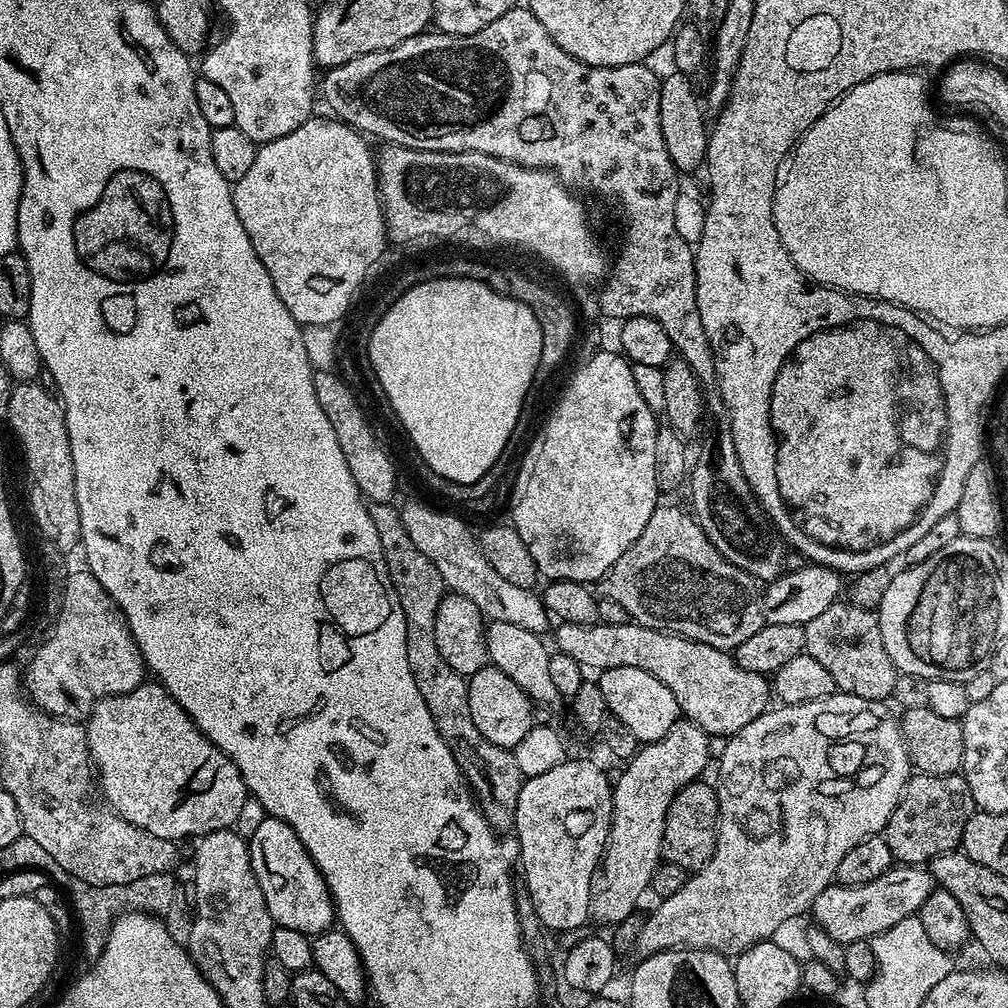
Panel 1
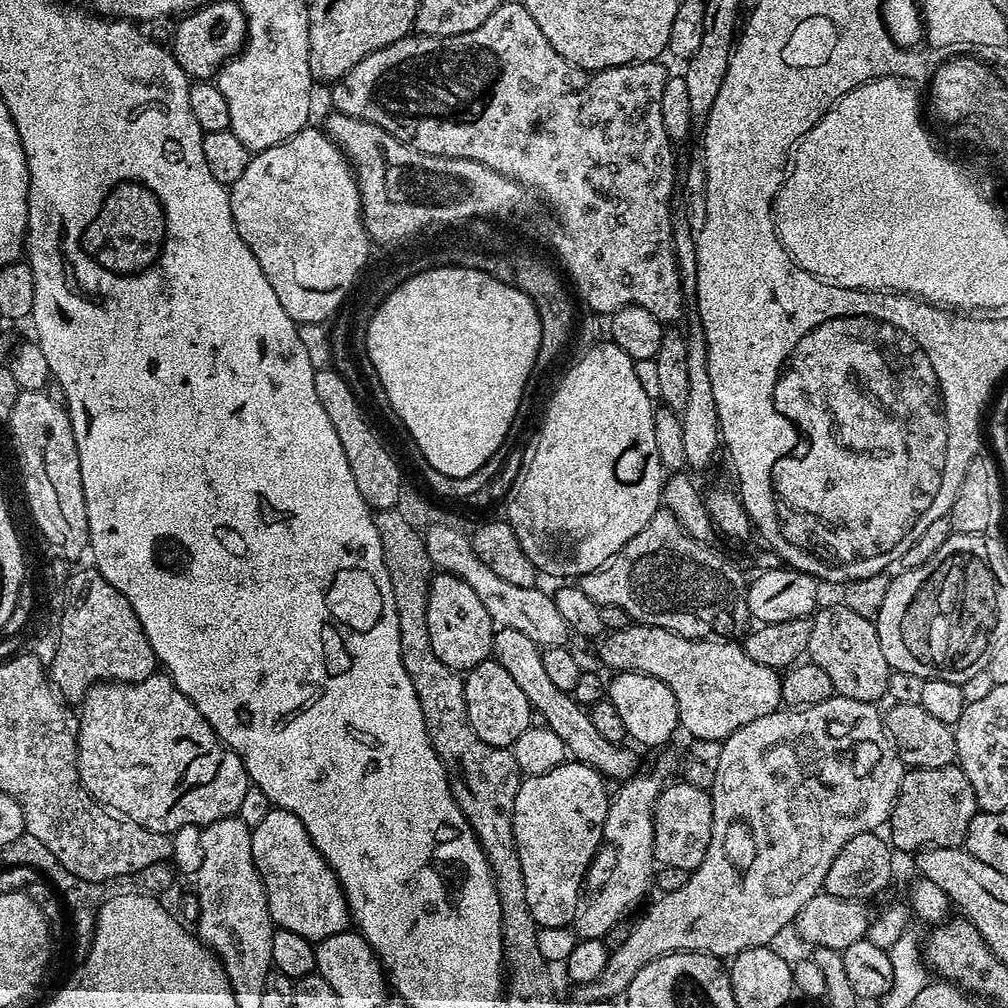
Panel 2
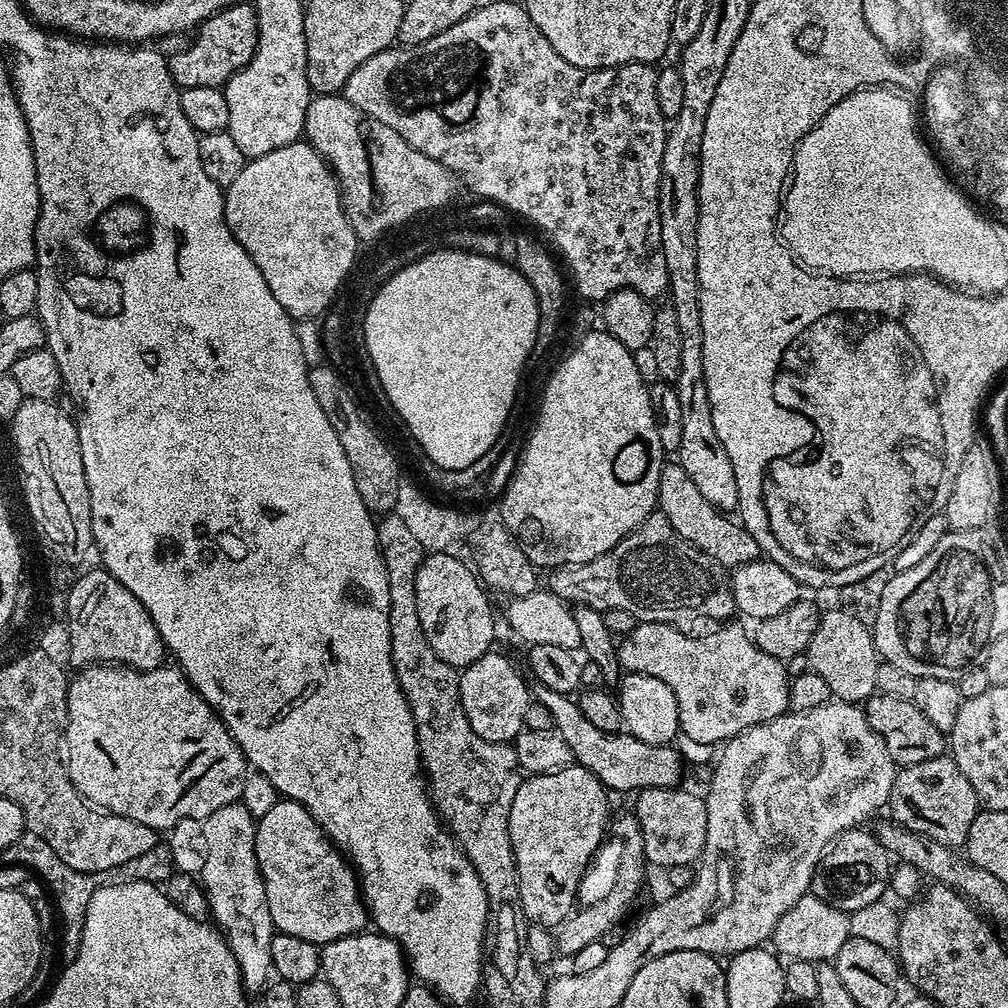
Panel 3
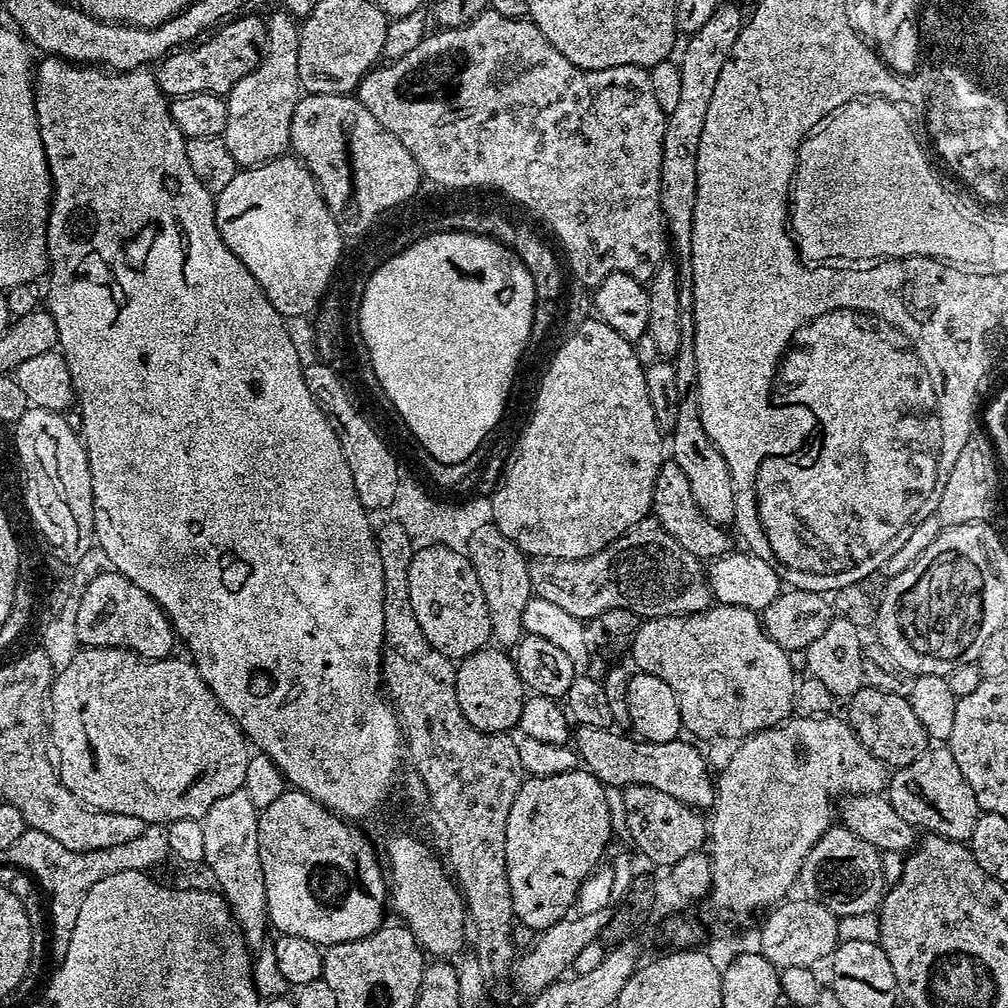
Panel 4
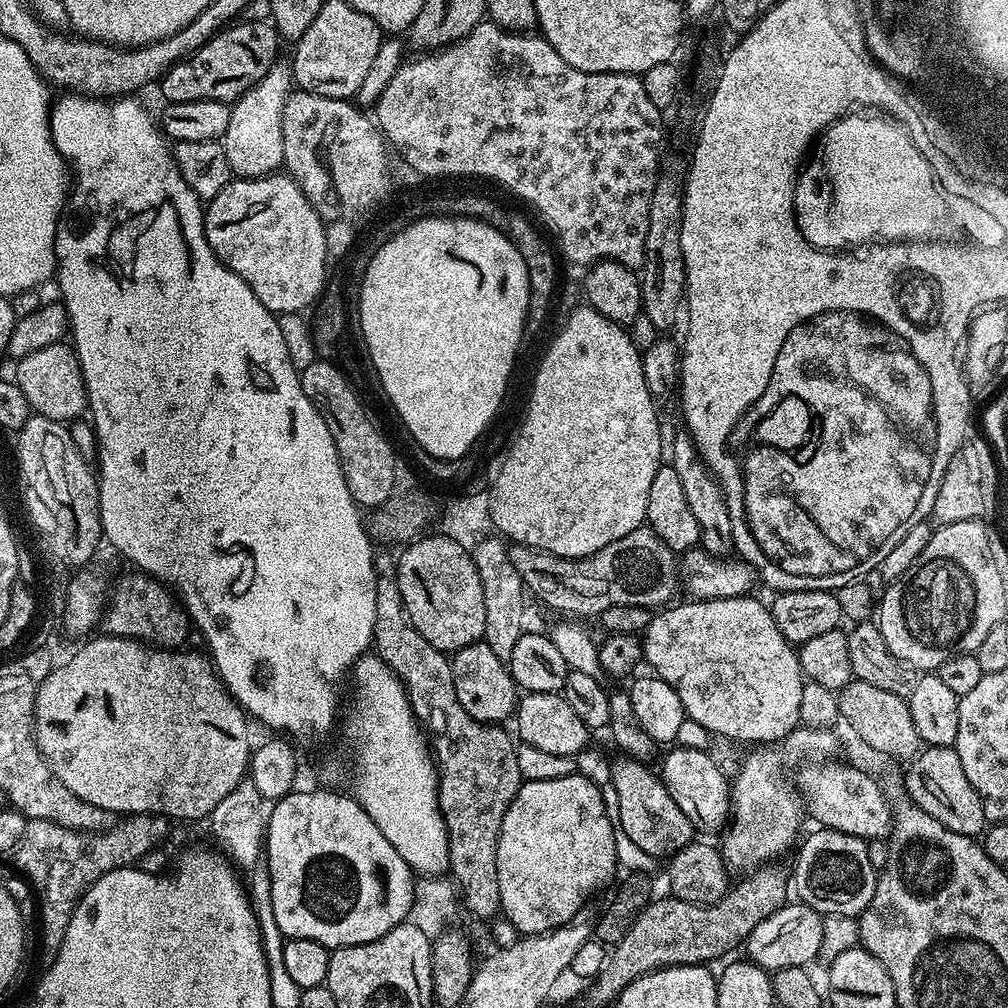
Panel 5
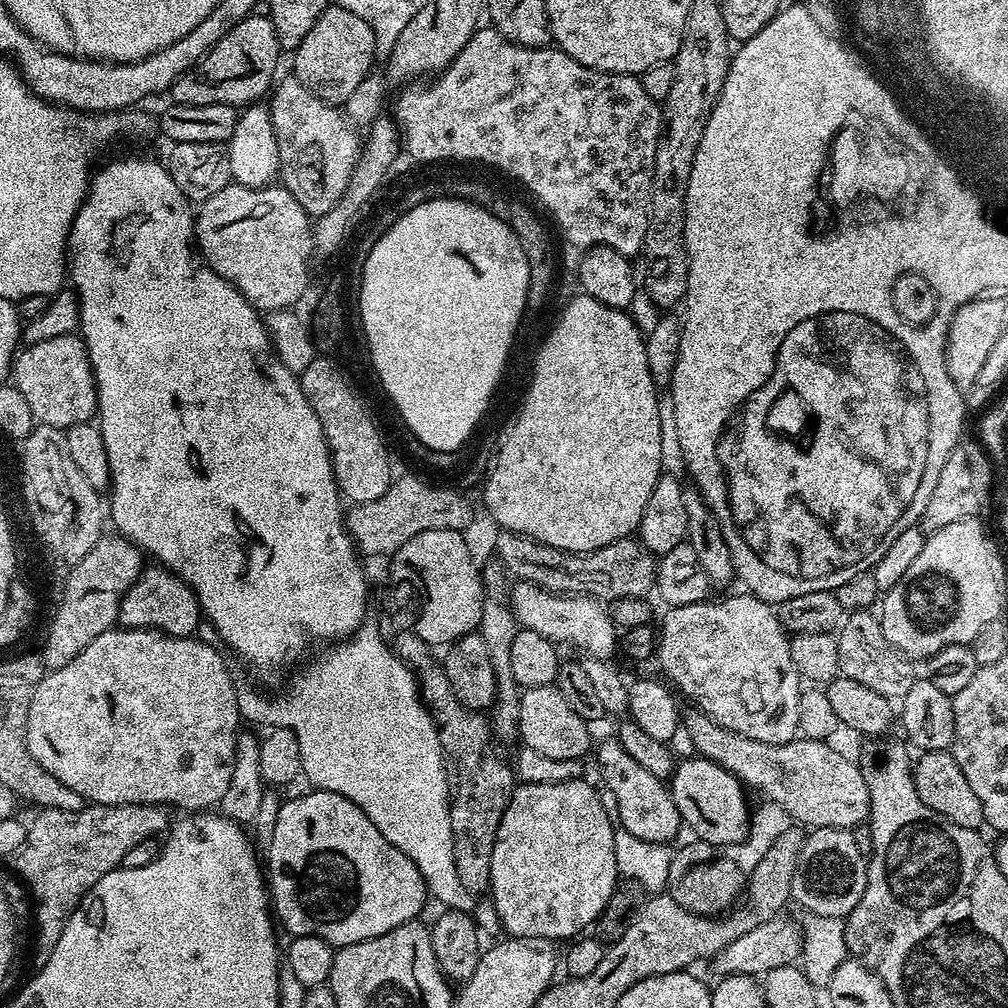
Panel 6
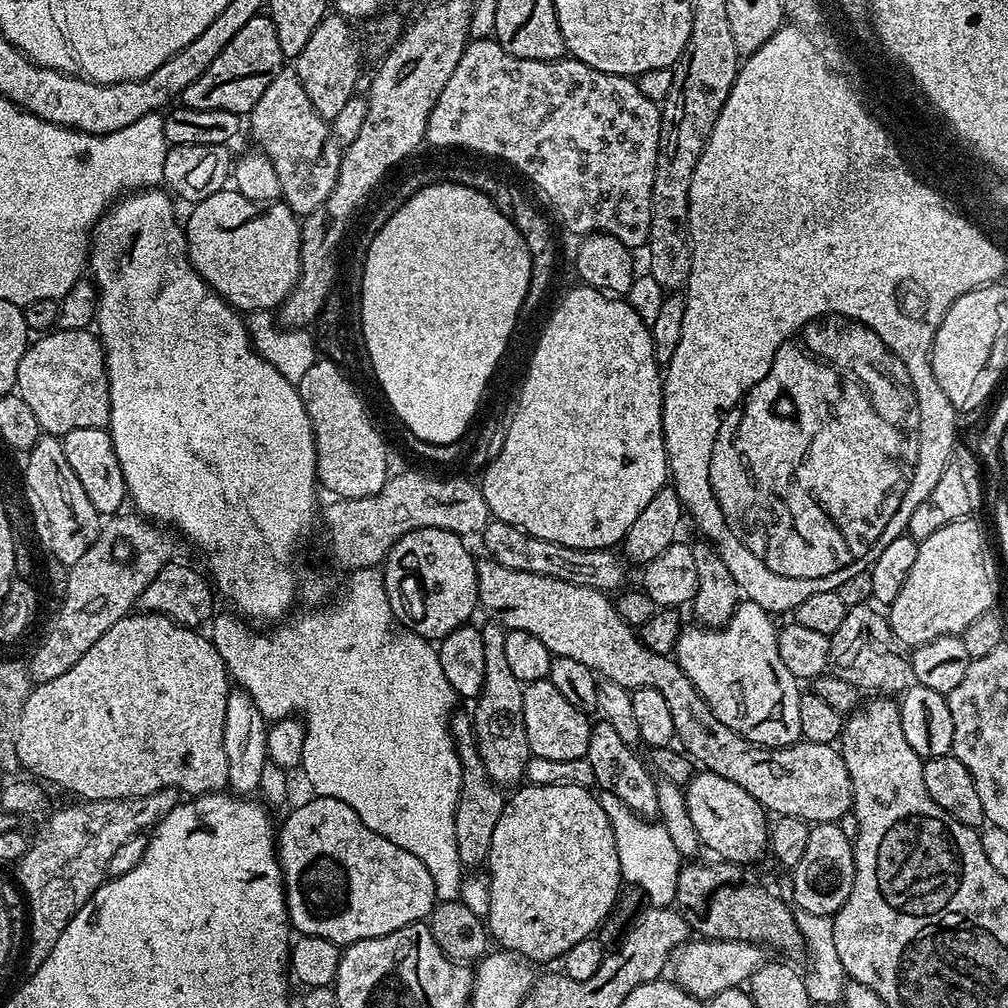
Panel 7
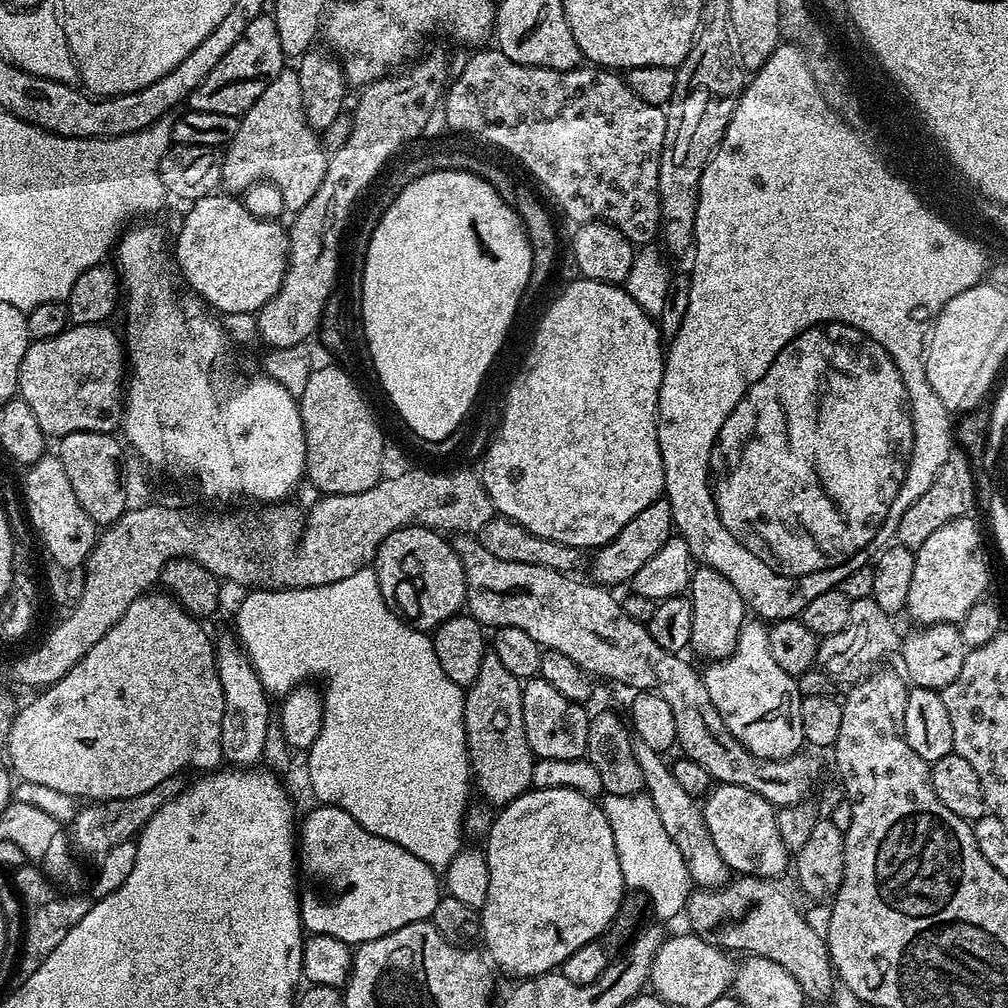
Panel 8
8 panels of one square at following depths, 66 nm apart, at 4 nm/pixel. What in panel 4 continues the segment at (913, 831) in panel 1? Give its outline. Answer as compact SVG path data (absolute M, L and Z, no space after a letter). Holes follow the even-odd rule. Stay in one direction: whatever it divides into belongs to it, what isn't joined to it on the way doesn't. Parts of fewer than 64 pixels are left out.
M930 746L921 756L914 758L914 762L904 768L895 769L886 785L886 795L894 810L898 810L898 814L902 814L902 818L906 818L906 822L910 822L913 828L925 828L925 833L961 842L971 841L974 826L982 814L974 798L974 790L970 790L970 782L966 782L958 762L954 762L954 754L950 754L946 746Z

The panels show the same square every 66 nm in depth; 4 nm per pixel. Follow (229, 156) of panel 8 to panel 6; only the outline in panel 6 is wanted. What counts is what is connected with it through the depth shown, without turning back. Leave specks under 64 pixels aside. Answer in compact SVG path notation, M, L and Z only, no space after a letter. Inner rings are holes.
M288 74L285 80L280 78L275 81L266 107L272 116L274 138L278 142L279 179L282 181L282 187L290 194L294 194L298 206L302 206L302 210L306 210L309 217L324 216L342 199L352 172L356 169L356 160L360 157L362 147L361 137L356 137L359 136L357 129L348 123L337 105L328 104L322 98L310 94L310 90L306 90L306 86L302 86L302 82L298 82L292 74Z

